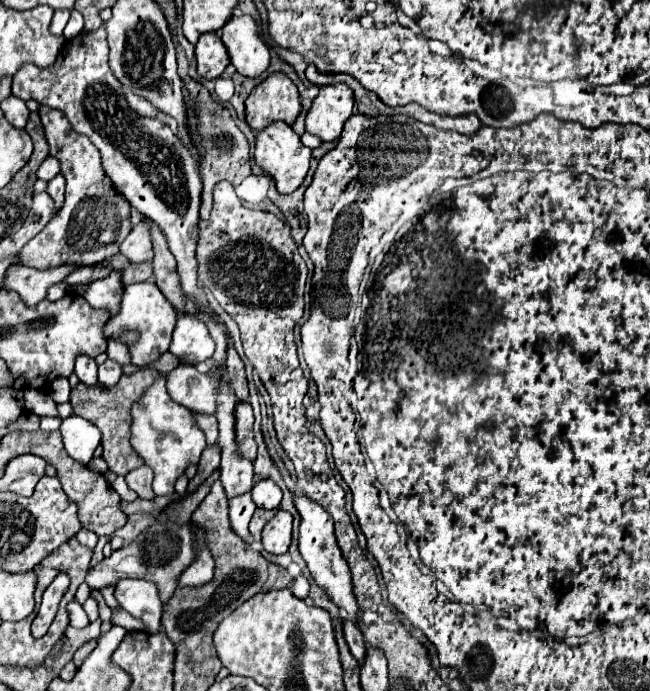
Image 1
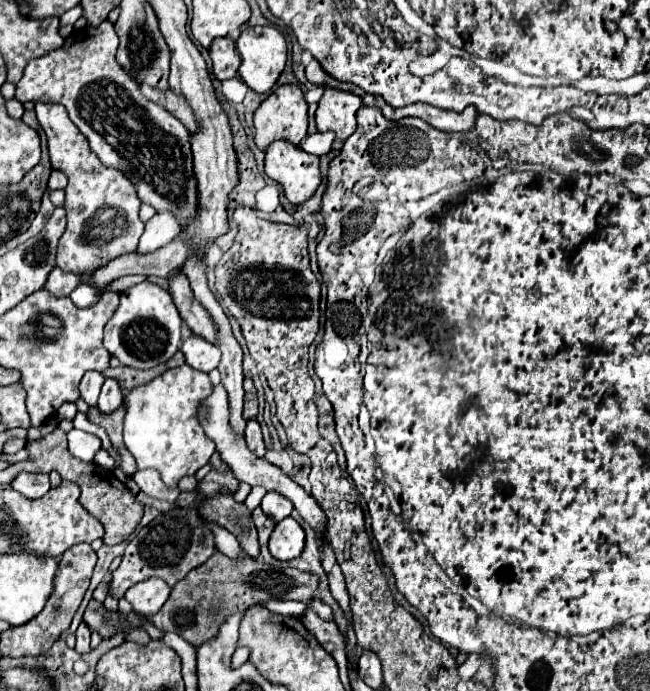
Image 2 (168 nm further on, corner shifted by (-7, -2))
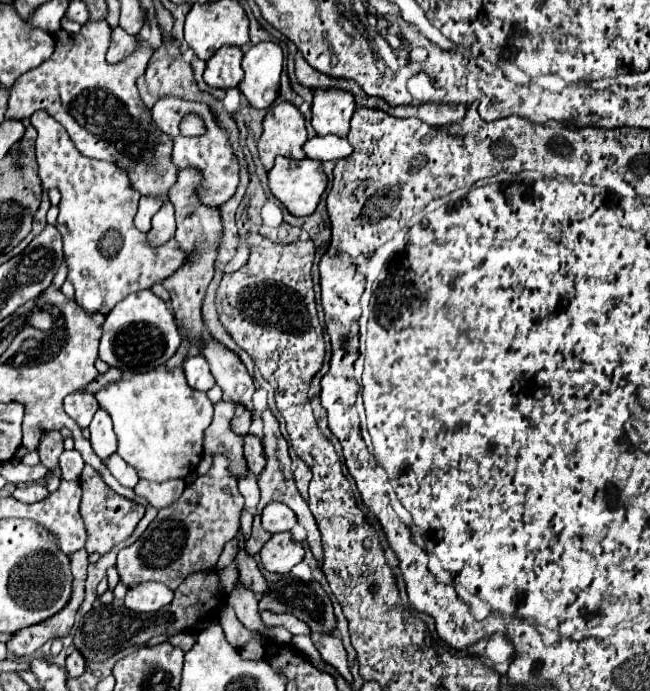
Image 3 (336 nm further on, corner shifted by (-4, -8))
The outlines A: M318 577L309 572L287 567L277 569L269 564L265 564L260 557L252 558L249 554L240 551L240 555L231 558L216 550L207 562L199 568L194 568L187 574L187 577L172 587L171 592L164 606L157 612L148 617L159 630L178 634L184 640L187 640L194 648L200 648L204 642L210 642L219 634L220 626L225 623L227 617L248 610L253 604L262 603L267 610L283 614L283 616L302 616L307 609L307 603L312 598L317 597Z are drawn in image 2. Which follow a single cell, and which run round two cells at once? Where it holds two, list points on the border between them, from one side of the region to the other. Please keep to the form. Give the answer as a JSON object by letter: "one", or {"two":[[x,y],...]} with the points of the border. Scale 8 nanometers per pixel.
{"A":{"two":[[262,603],[271,599],[298,599],[306,603]]}}

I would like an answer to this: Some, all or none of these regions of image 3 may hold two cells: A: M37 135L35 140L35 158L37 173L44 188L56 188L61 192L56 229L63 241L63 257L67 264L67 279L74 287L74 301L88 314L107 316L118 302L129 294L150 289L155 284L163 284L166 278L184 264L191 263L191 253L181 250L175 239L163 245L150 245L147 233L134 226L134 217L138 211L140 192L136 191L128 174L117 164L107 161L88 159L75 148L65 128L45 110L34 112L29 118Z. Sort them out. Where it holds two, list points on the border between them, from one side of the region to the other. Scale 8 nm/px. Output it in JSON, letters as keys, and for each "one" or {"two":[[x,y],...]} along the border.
{"A":"one"}

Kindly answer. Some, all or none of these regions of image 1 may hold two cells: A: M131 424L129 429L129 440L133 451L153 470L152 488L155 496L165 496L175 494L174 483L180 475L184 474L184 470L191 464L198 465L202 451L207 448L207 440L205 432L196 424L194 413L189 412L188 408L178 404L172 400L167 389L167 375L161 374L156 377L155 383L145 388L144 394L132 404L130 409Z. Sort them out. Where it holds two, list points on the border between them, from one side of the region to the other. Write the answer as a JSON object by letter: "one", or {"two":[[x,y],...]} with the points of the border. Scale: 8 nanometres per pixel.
{"A":"one"}

